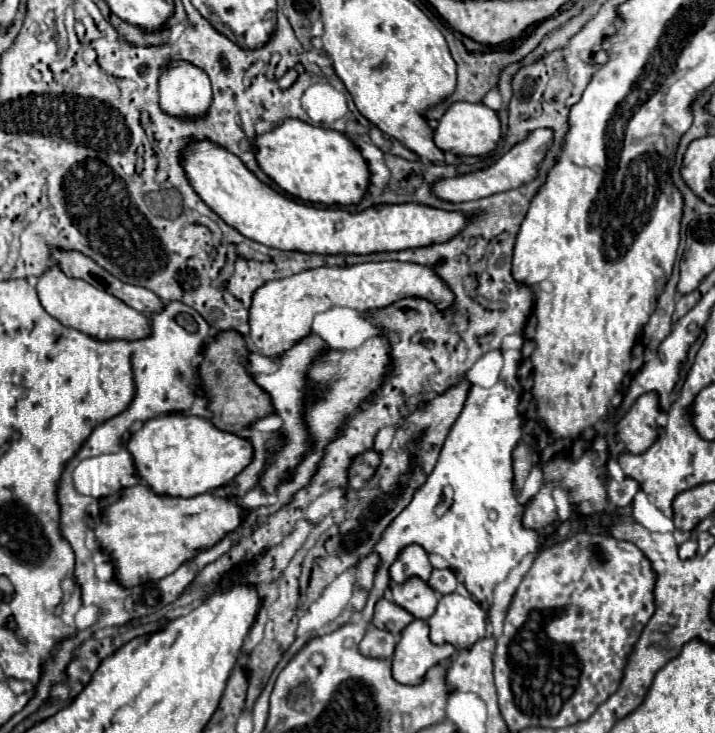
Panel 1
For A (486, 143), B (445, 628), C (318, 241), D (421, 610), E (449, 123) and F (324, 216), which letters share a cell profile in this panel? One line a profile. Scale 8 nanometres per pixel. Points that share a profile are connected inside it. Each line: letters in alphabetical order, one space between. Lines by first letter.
A E
B
C F
D

